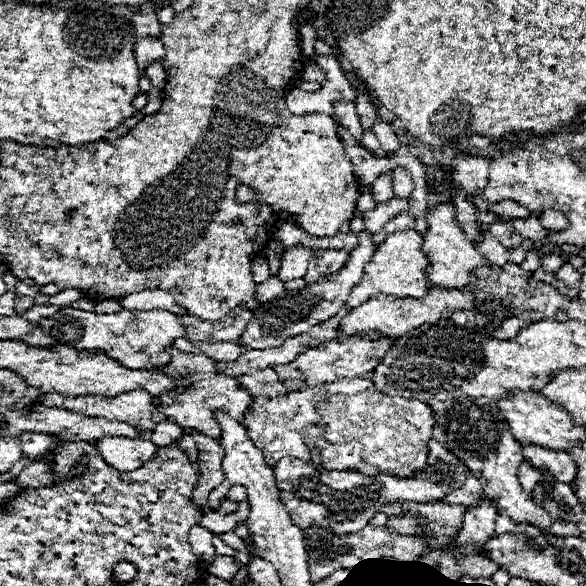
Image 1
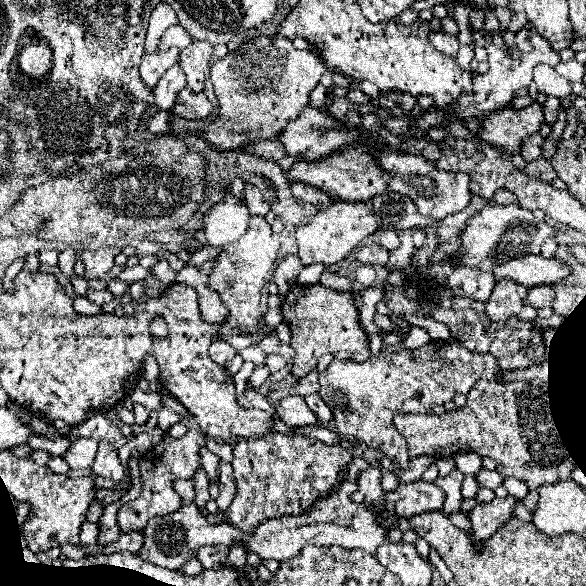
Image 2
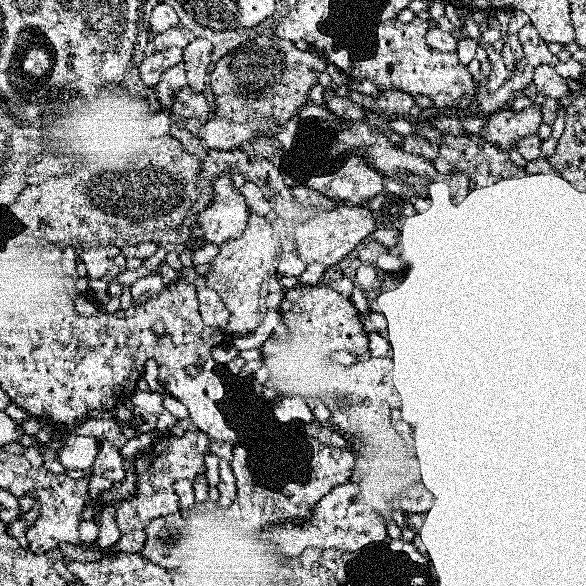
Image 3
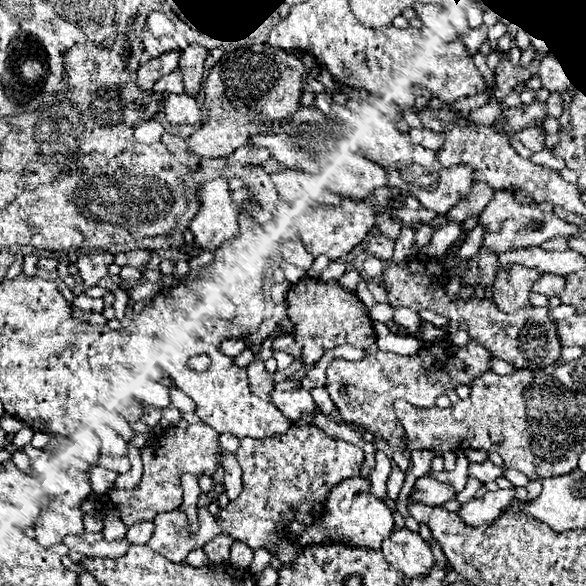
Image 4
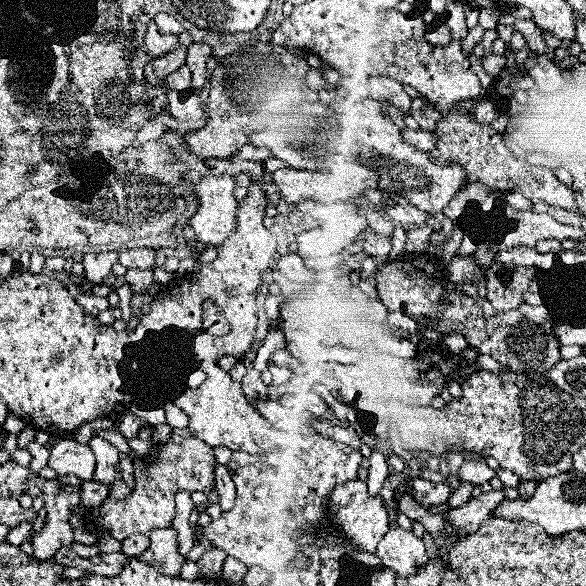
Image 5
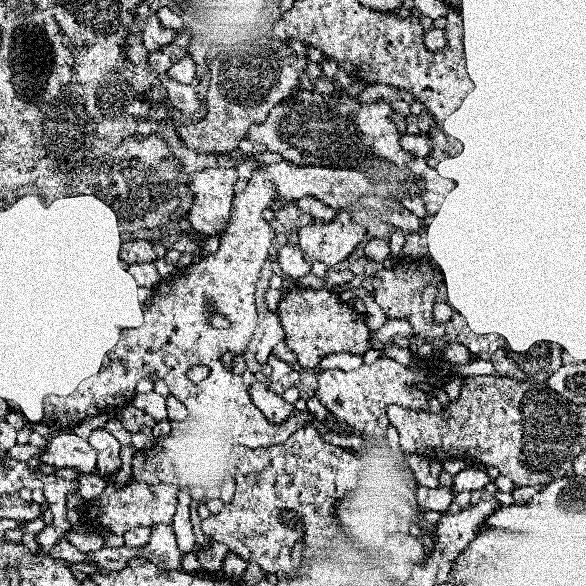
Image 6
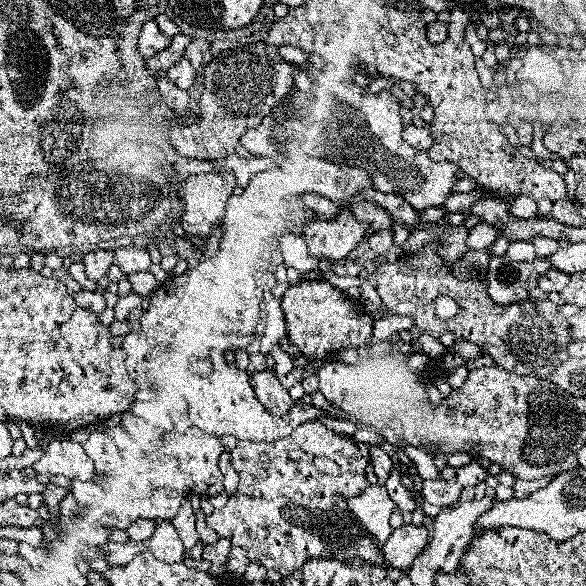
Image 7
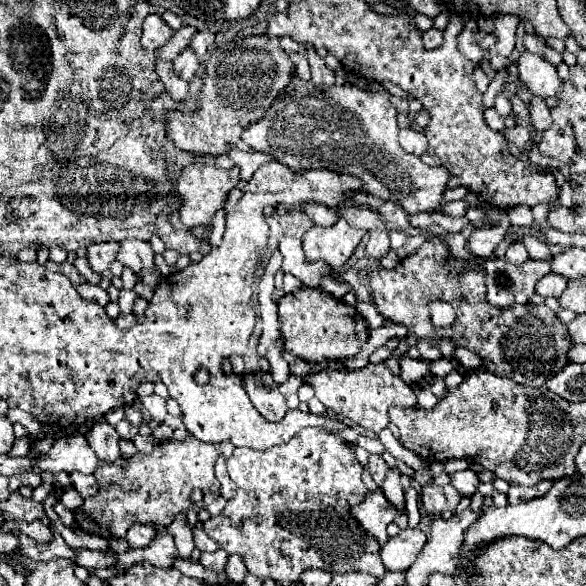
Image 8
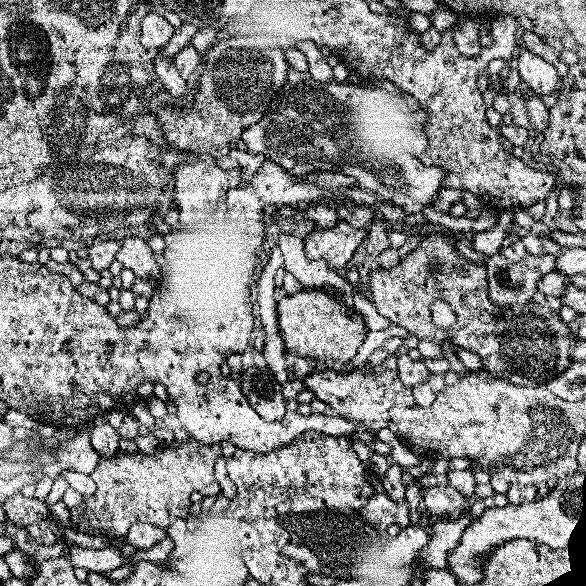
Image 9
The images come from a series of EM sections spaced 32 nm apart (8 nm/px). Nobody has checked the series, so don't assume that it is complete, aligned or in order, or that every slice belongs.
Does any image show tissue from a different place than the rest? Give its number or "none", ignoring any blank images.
1

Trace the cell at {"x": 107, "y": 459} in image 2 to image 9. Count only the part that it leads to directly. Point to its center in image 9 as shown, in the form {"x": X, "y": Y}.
{"x": 105, "y": 440}

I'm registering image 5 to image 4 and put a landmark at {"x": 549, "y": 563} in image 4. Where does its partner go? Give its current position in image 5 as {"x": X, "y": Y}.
{"x": 544, "y": 564}

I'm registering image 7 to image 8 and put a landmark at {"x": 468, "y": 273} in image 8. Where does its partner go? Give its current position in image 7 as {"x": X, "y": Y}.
{"x": 472, "y": 267}

